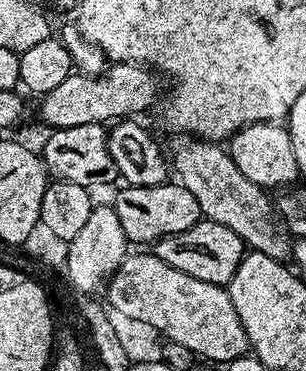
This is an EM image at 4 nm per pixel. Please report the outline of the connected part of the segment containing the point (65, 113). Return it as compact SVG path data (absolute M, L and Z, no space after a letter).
M118 63L110 68L113 69L109 76L84 76L79 70L74 71L55 90L42 95L39 100L42 122L49 124L50 129L88 124L108 125L118 118L132 117L137 114L133 112L141 112L152 106L157 96L158 77L150 69L139 64Z

